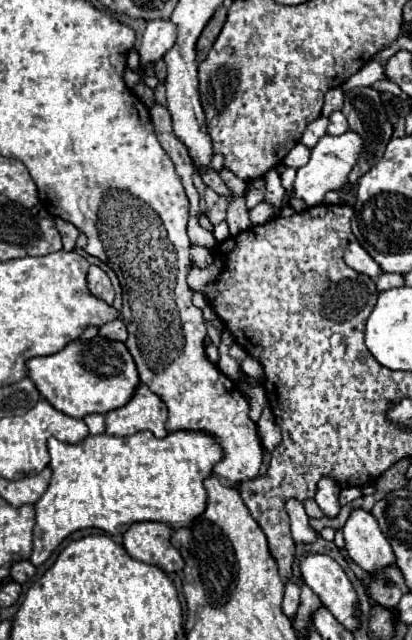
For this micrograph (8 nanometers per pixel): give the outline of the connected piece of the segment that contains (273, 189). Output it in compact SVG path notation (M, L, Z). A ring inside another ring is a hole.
M270 170L264 178L266 178L266 194L264 194L264 200L270 200L270 204L280 204L286 190L280 184L278 172L276 170Z

